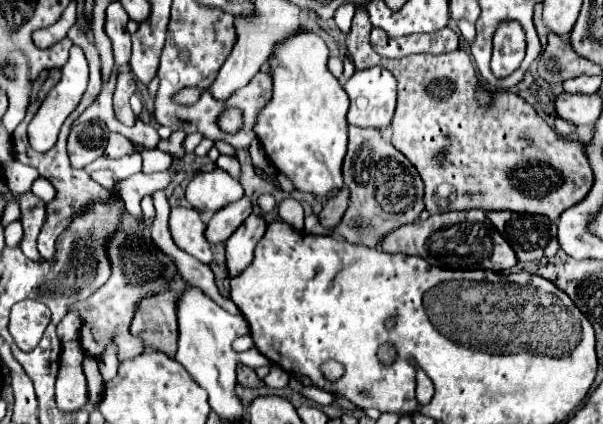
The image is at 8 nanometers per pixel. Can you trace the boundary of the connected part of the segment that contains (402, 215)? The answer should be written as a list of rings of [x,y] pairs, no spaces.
[[[350,126],[342,176],[344,184],[350,188],[350,204],[336,228],[332,228],[332,234],[342,236],[352,244],[378,248],[386,234],[418,220],[420,212],[424,210],[424,184],[418,170],[400,150],[386,142],[378,130]]]

